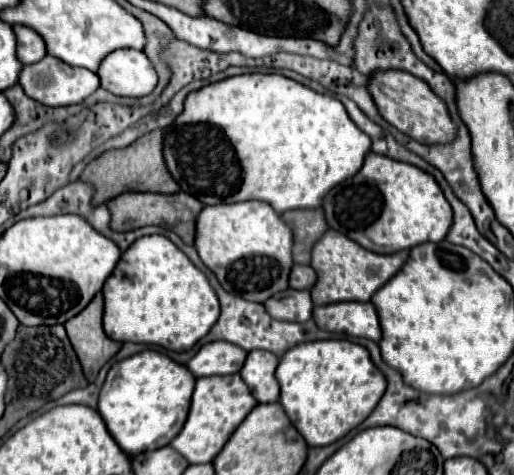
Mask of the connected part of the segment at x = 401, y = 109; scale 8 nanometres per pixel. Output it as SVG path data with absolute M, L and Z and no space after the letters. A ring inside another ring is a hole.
M379 70L369 76L367 88L375 100L375 106L379 114L397 130L405 132L417 142L423 144L443 144L451 142L455 136L455 124L449 118L445 102L433 94L433 90L421 80L411 76L409 72L403 70Z

